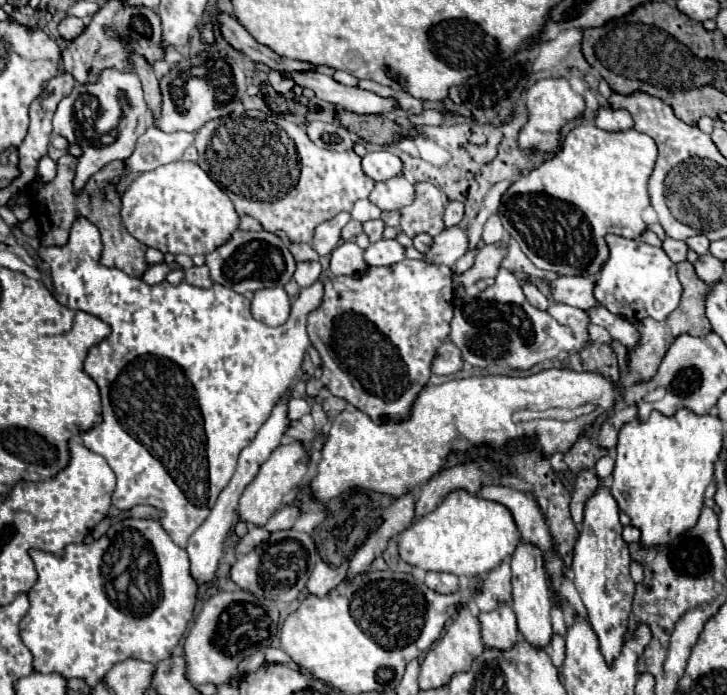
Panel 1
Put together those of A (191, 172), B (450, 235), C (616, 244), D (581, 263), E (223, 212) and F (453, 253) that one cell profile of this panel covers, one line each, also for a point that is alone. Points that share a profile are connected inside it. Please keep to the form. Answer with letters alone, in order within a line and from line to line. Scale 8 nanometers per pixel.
A E
B F
C
D

